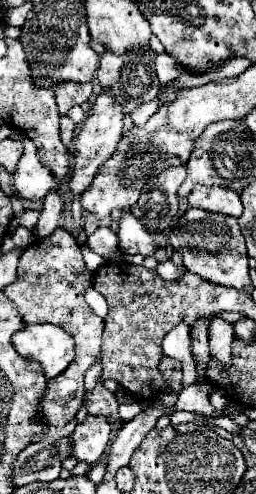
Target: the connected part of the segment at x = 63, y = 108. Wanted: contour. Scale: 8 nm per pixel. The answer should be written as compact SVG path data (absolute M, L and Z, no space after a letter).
M59 82L59 86L55 86L59 114L65 116L69 108L87 102L89 96L91 96L91 88L93 88L91 82L85 82L85 84L79 84L79 82Z

